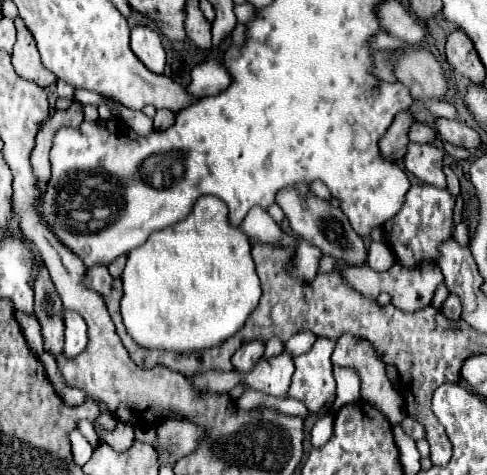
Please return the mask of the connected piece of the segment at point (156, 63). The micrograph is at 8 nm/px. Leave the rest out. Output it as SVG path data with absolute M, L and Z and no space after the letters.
M136 26L132 28L130 36L130 46L132 52L140 58L140 62L156 74L164 72L166 66L166 52L160 40L160 34L148 26Z

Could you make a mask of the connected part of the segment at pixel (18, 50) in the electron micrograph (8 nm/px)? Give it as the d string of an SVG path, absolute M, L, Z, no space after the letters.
M16 18L14 22L16 22L16 30L18 30L18 40L16 40L14 52L12 52L14 70L22 78L26 78L30 82L36 82L42 88L54 84L56 76L42 66L40 54L38 54L38 48L36 48L36 42L34 42L32 34L26 30L26 26L20 18Z

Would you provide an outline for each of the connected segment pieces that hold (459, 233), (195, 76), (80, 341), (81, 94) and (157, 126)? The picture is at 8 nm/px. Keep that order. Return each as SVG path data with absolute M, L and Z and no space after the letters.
M462 219L462 221L456 226L454 231L454 238L462 246L469 245L471 233L464 219Z
M208 60L192 70L192 82L188 86L188 92L204 98L226 90L230 84L232 76L226 70L226 66L220 60Z
M64 310L64 354L74 358L78 356L86 344L88 344L88 336L86 336L86 322L82 320L82 316L78 316L76 312L70 312L70 310Z
M75 90L74 92L74 101L78 102L82 106L89 104L99 105L100 101L102 102L102 97L100 95L90 92L88 90Z
M158 110L154 116L154 130L166 130L174 124L174 114L168 110Z

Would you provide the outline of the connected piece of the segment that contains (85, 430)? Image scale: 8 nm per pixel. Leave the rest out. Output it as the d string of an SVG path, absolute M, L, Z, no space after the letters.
M80 422L80 424L78 424L78 430L80 430L80 432L82 432L82 436L92 444L92 448L96 448L96 446L100 444L98 434L94 432L94 428L92 428L92 424L90 424L90 422Z

